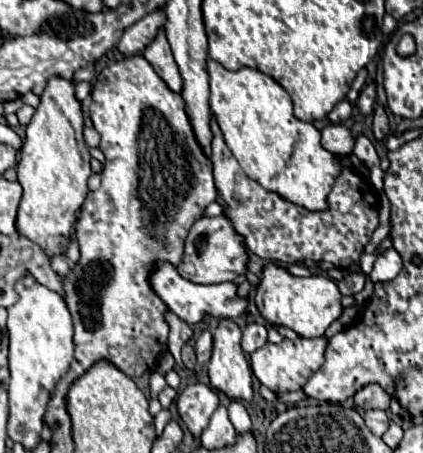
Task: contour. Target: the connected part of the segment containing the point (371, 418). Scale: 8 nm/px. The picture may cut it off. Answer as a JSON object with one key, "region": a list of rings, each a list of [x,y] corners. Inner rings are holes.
{"region":[[[380,409],[366,411],[366,413],[364,413],[364,421],[366,421],[368,429],[370,429],[376,437],[382,437],[382,435],[386,433],[386,427],[390,425],[390,419],[388,419],[386,411],[380,411]]]}

